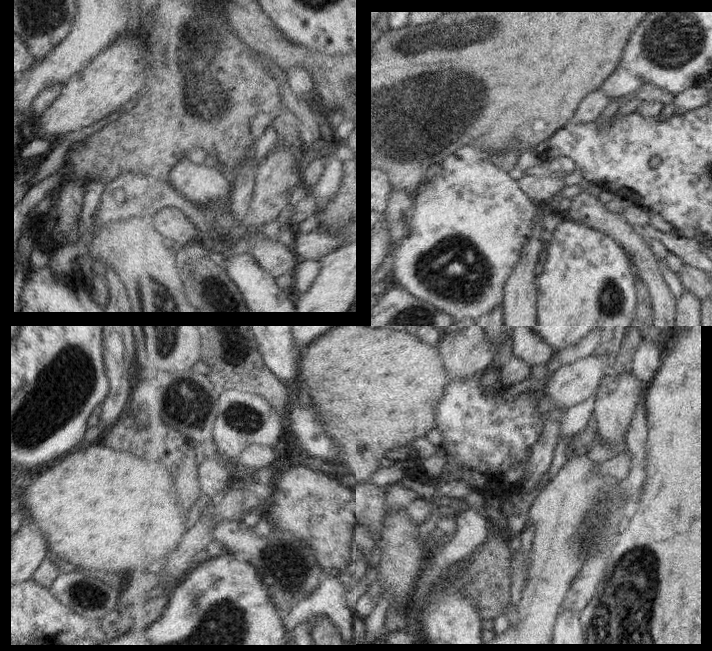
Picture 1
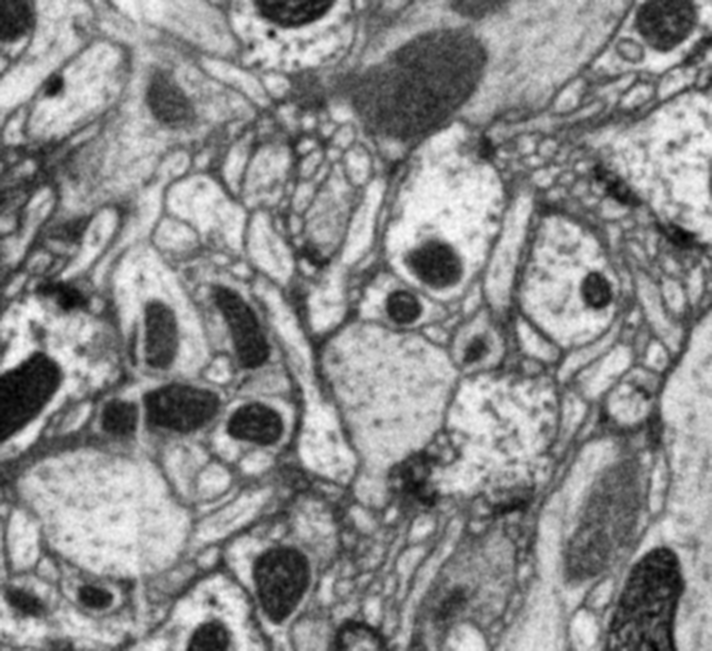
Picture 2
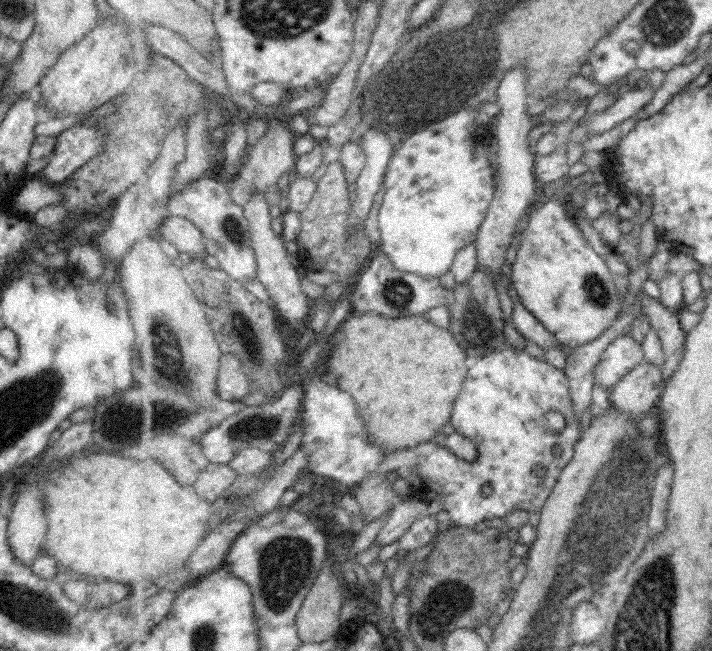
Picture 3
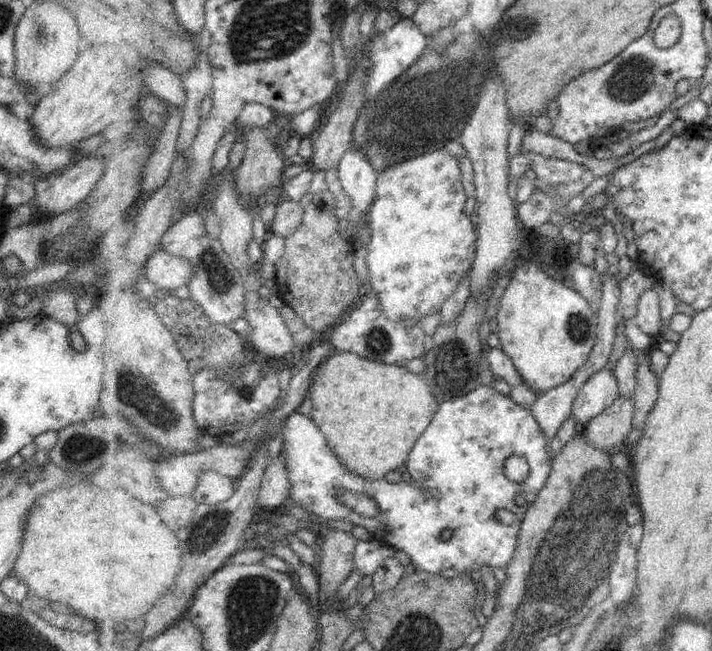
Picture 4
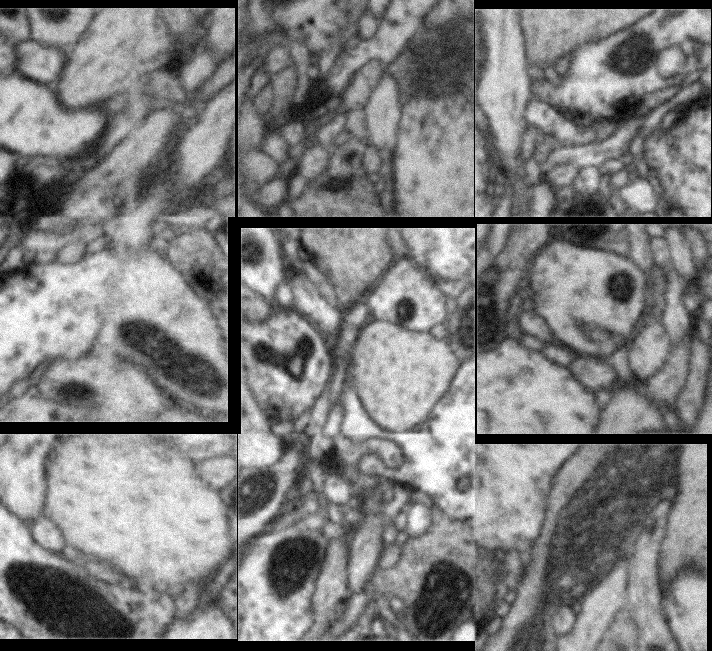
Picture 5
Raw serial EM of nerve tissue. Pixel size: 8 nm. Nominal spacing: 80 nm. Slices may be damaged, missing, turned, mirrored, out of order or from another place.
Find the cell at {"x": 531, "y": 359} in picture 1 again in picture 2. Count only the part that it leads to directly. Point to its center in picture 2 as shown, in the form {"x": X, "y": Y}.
{"x": 531, "y": 343}

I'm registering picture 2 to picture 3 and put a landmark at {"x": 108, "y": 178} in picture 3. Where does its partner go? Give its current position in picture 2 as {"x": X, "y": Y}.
{"x": 105, "y": 191}

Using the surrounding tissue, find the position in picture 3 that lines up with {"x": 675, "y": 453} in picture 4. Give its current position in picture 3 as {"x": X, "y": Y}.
{"x": 706, "y": 405}

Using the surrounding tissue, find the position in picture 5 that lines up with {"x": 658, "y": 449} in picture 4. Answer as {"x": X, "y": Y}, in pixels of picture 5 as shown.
{"x": 709, "y": 417}

